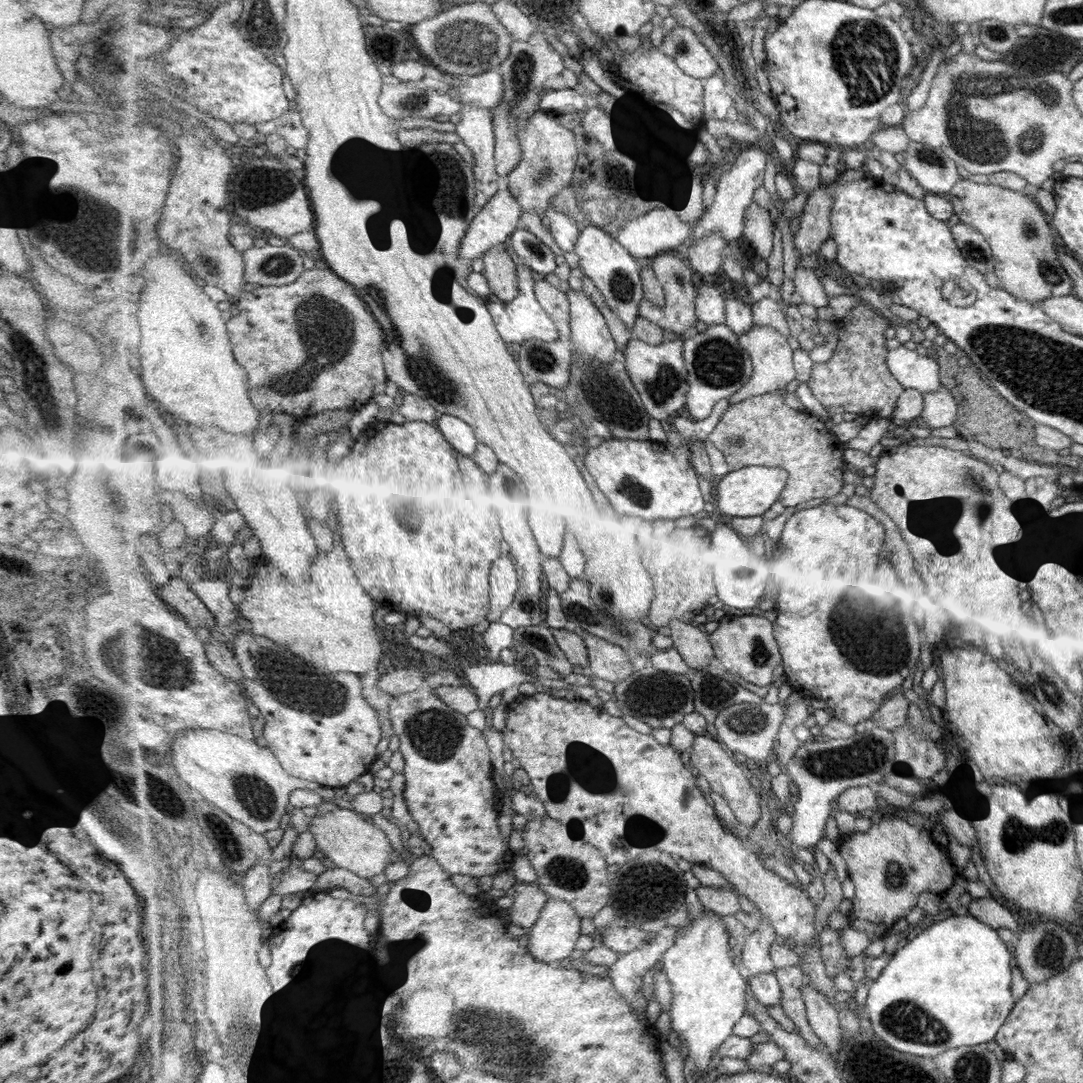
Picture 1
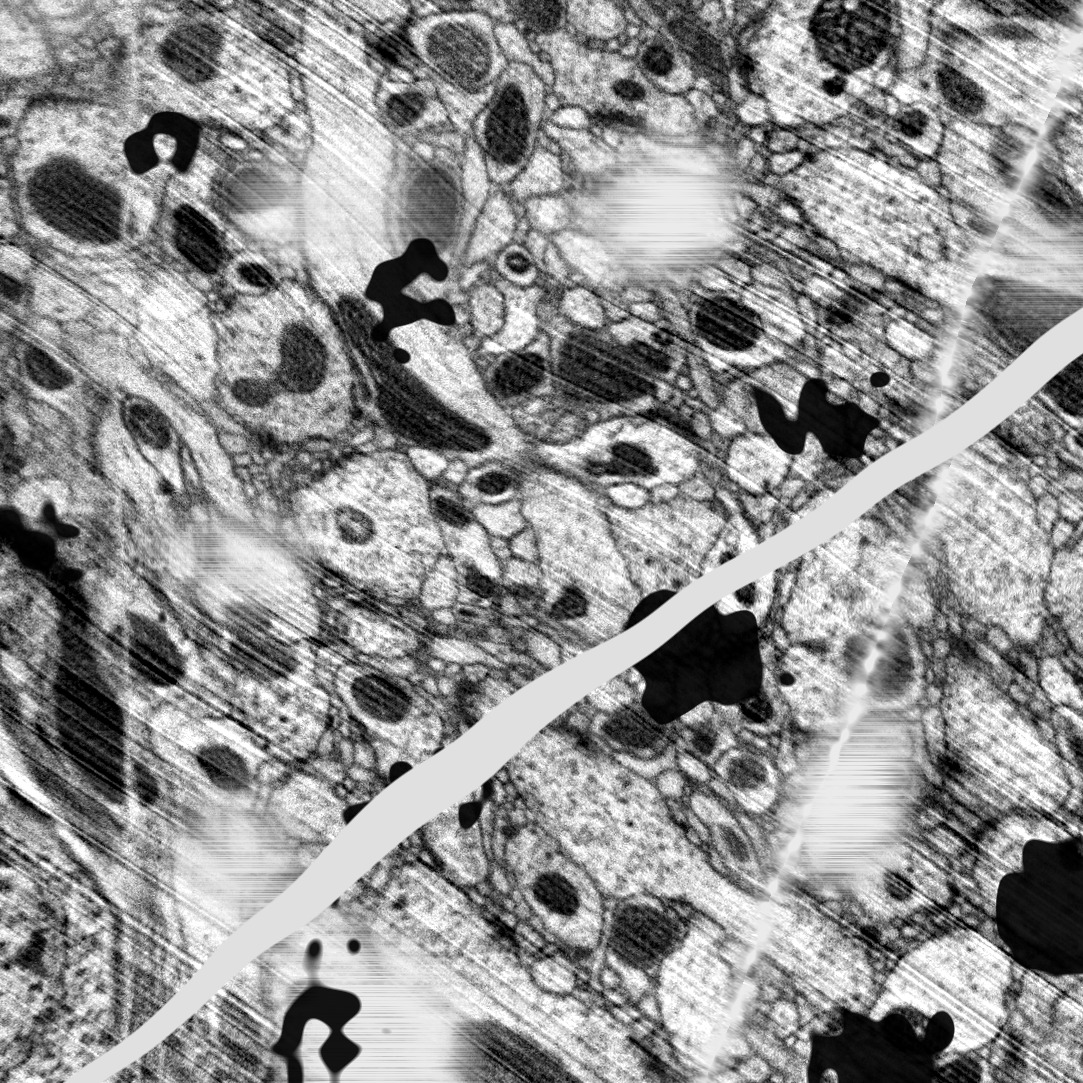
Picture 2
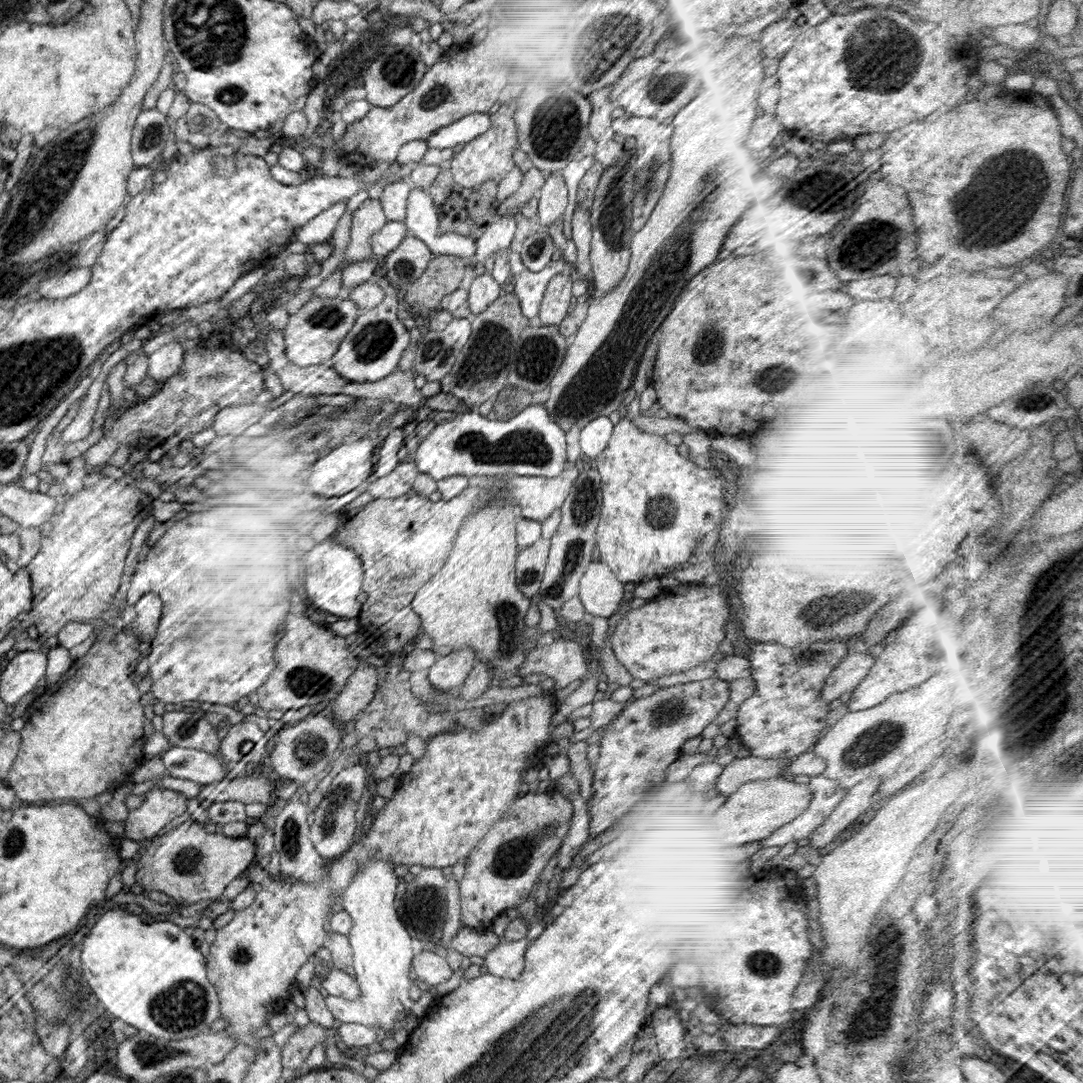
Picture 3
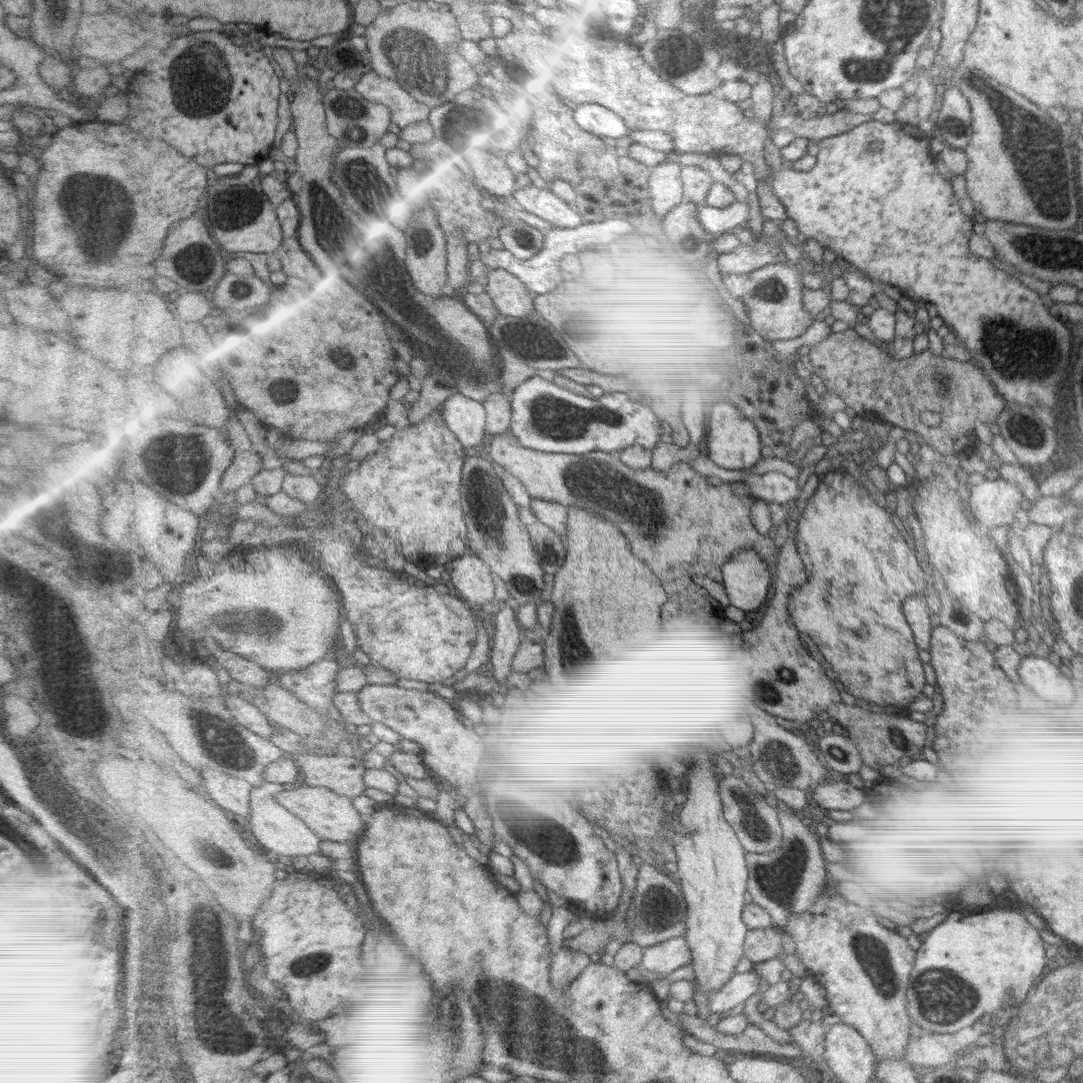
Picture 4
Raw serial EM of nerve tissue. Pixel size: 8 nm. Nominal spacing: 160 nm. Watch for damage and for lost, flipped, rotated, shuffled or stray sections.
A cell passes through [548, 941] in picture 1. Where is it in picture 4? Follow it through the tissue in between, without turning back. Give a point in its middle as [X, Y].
[568, 966]

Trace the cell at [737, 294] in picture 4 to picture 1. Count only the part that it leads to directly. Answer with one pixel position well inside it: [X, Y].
[774, 372]

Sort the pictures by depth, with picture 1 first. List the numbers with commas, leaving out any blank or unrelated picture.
1, 2, 3, 4

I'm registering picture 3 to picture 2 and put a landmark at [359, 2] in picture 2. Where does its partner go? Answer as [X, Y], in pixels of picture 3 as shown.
[707, 1]

